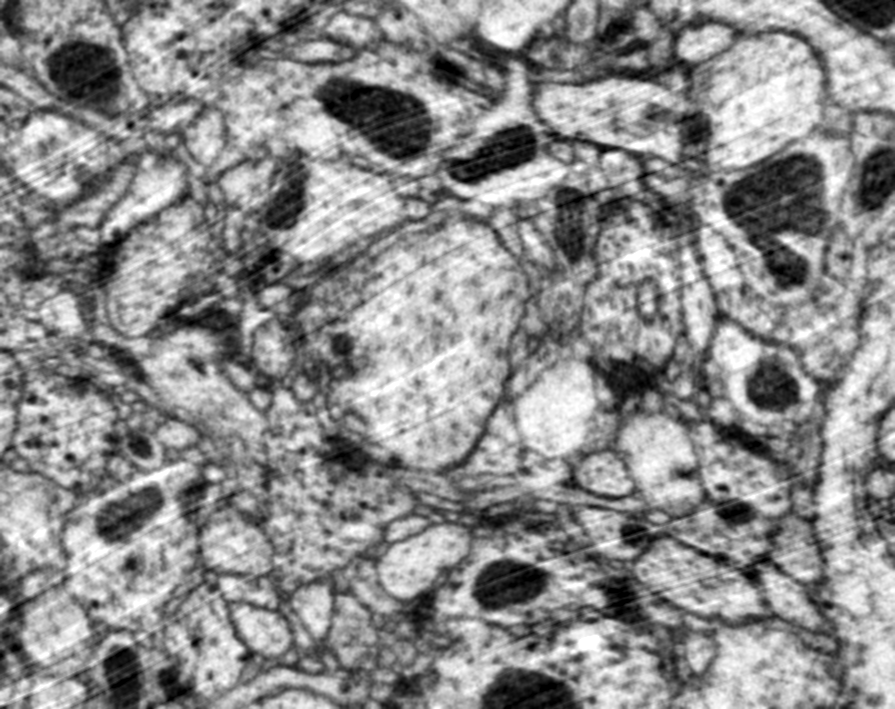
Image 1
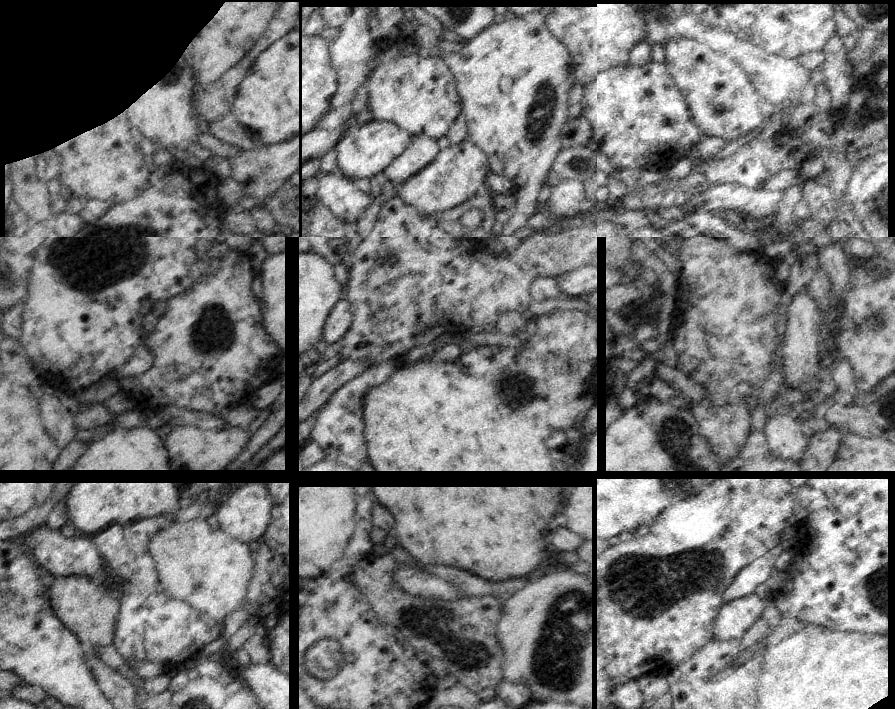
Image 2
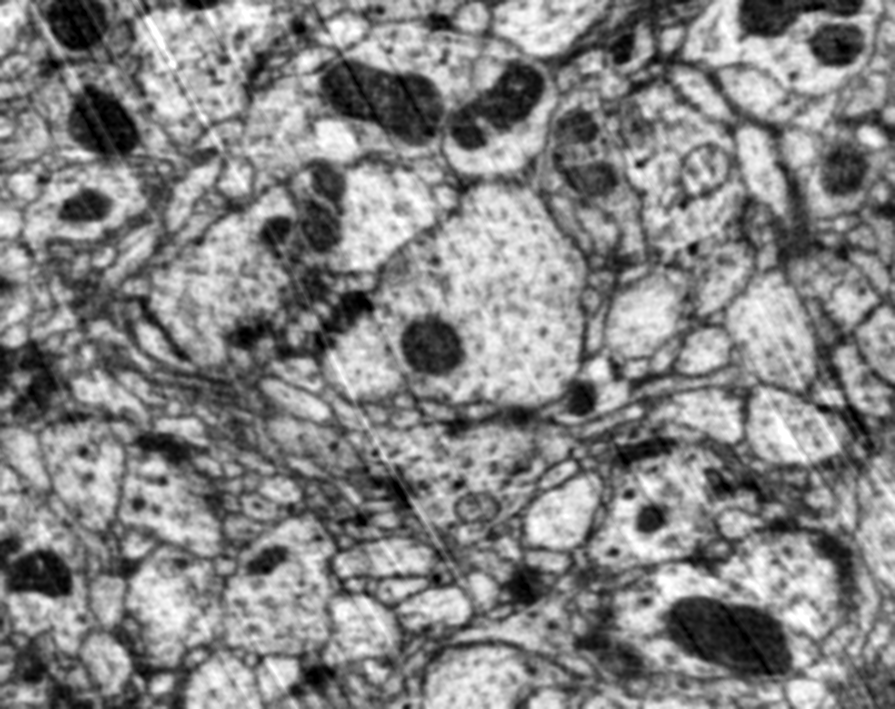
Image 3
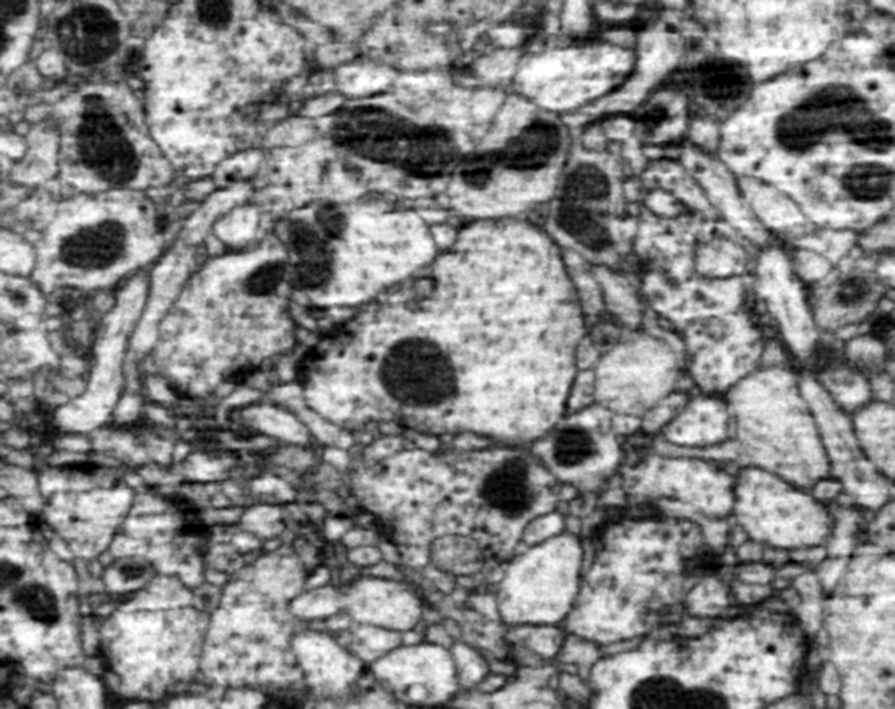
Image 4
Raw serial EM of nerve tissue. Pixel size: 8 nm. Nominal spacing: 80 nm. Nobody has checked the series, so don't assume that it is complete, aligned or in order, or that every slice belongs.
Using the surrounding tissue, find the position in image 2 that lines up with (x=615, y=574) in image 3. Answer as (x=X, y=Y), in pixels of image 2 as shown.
(x=211, y=252)

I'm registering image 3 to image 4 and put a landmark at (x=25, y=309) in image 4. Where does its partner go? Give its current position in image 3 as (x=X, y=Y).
(x=16, y=266)

